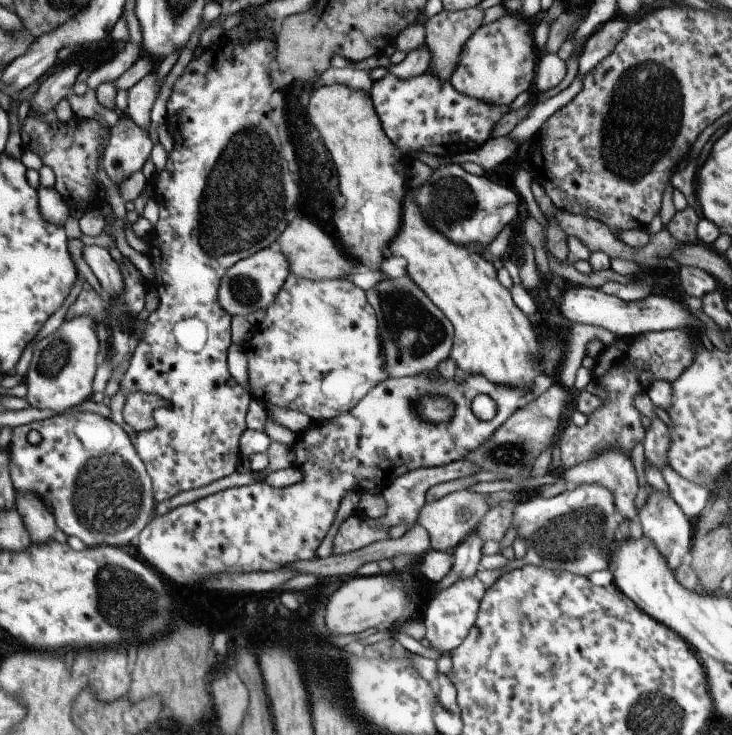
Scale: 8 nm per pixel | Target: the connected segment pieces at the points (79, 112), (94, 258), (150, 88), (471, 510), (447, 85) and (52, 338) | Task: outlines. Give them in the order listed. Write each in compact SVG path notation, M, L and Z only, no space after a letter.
M88 88L83 95L70 94L66 99L71 111L77 117L84 119L101 119L111 128L118 121L118 116L112 109L103 108L96 99L96 89Z
M84 244L82 259L97 278L99 286L108 294L109 299L117 297L124 289L124 282L118 264L109 255L109 251L97 245Z
M156 69L141 77L133 86L127 89L128 103L126 114L139 128L149 126L150 110L164 83L164 78L157 78Z
M468 489L455 491L431 504L425 503L419 509L416 524L421 525L430 538L430 548L434 551L451 552L483 518L490 509L485 493L470 492Z
M427 70L406 79L387 73L372 82L368 93L385 136L409 161L416 153L453 159L459 153L475 150L491 138L495 122L510 110L511 104L495 106L473 99L456 91L449 80Z
M87 315L65 319L52 333L34 344L29 367L22 382L27 388L25 400L38 409L67 411L92 396L91 381L95 374L95 358L99 350L96 322Z

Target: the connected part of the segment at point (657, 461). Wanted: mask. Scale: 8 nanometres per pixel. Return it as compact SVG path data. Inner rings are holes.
M657 417L651 419L648 428L644 429L644 435L641 441L644 466L649 463L660 472L667 465L666 452L669 443L669 433L666 426Z

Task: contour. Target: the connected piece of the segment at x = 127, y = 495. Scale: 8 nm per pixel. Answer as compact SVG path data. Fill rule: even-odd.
M69 413L57 414L54 417L49 417L40 421L31 421L18 427L13 427L11 431L12 437L10 444L7 446L8 450L8 471L12 482L12 487L15 491L28 492L28 494L39 497L39 500L51 511L57 528L66 534L66 536L75 536L83 542L85 547L98 547L99 545L109 545L112 547L122 547L129 545L131 538L137 536L149 520L154 512L154 498L152 497L152 486L149 475L145 470L143 461L139 458L135 447L129 437L119 428L110 418L102 417L95 413ZM35 430L39 432L40 441L33 445L27 441L27 432Z

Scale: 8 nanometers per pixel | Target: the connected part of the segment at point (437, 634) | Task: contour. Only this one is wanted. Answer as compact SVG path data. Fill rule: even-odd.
M475 576L456 580L450 587L441 589L428 597L428 604L421 618L426 636L432 648L449 652L459 646L467 636L476 619L478 606L485 596L486 587Z

